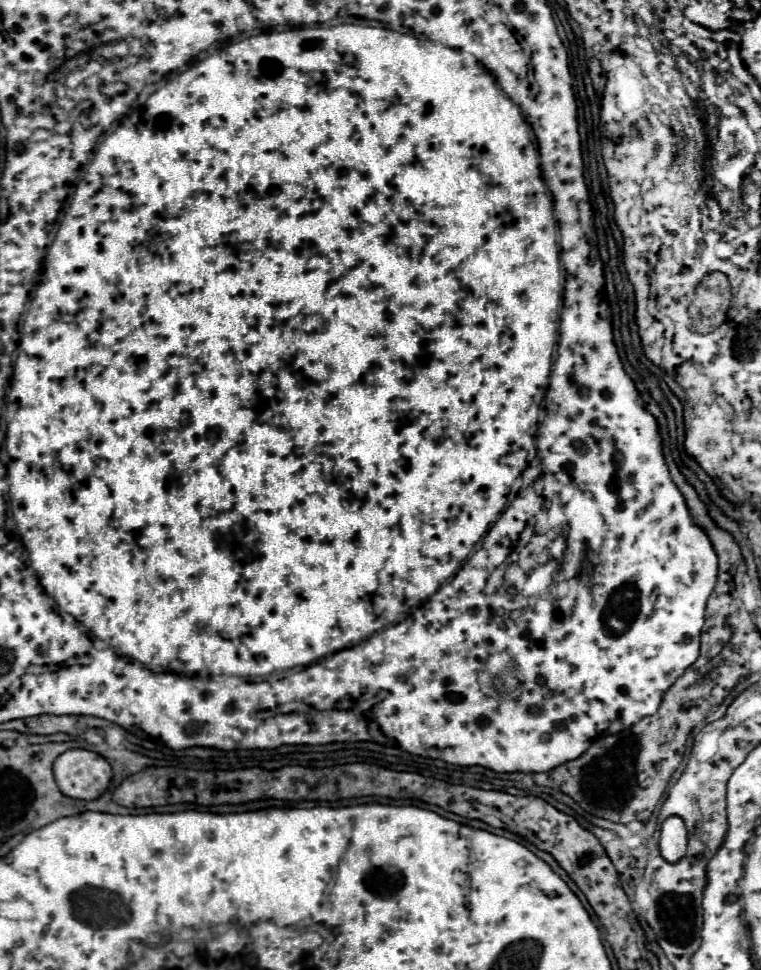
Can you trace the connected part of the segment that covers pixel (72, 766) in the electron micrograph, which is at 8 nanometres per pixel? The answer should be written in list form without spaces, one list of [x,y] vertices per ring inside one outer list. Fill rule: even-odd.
[[[76,748],[56,758],[54,778],[62,794],[76,800],[96,800],[110,786],[112,766],[96,752]]]

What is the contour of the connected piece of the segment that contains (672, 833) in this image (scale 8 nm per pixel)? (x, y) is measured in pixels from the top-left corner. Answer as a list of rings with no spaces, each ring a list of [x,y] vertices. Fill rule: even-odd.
[[[670,816],[662,824],[660,832],[660,852],[666,862],[678,862],[680,858],[686,856],[686,844],[688,844],[688,832],[678,816]]]

